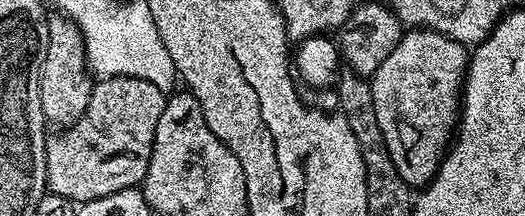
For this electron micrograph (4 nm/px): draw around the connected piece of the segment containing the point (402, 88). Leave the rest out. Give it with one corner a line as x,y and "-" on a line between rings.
412,27
401,36
394,51
386,55
382,67
370,79
378,127
382,127
398,175
410,187
427,185
440,170
444,154
450,148
448,128
458,121
469,56
465,46
449,41
446,35

